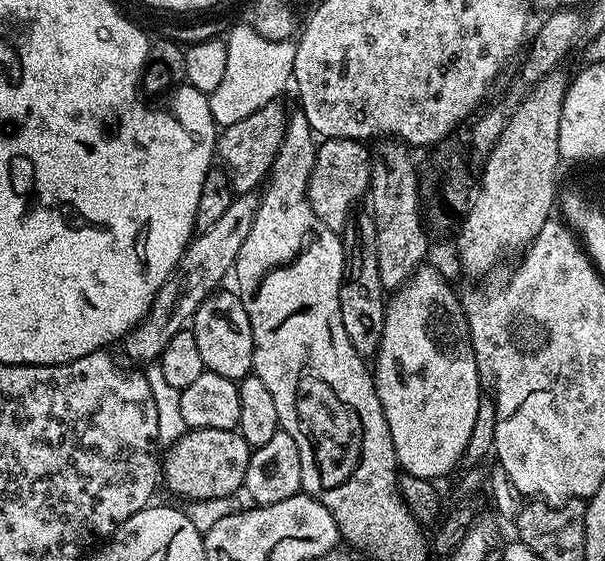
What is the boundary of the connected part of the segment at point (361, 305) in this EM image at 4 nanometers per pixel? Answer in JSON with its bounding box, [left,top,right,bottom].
[339,215,385,359]

